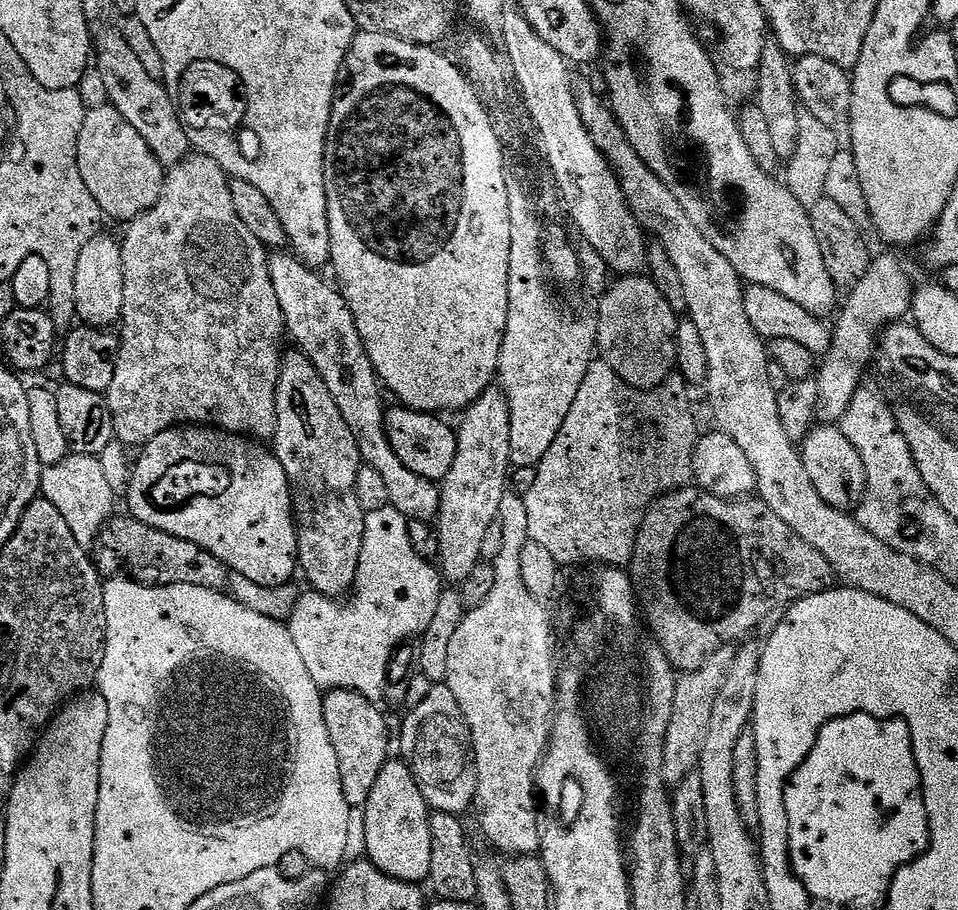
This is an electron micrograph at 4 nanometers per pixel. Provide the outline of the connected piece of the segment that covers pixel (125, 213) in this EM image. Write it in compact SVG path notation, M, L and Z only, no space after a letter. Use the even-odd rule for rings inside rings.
M104 102L101 108L89 107L85 111L82 130L78 134L76 165L80 171L80 183L84 185L85 192L94 194L94 202L98 202L105 217L111 219L113 216L116 220L124 220L123 222L135 220L136 217L141 216L143 212L149 212L156 205L164 189L165 165L161 164L152 153L146 138L142 138L142 134L138 134L138 130L134 130L134 126L130 126L130 122L126 122L126 118L122 118L122 114L118 114L118 110L108 102ZM106 158L132 158L132 160L128 160L130 166L126 168L126 164L114 164L114 160L106 160Z

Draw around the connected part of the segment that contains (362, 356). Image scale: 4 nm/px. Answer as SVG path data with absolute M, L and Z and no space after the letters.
M284 250L273 251L268 258L270 278L274 282L274 294L278 294L278 306L282 306L287 335L296 339L295 347L304 353L322 378L326 390L330 390L334 406L338 406L346 426L350 426L356 436L363 463L376 470L386 482L389 505L407 516L409 521L435 521L440 513L439 487L402 466L398 454L394 454L384 430L386 408L380 405L382 388L344 297L331 283L328 285L322 277L315 276L304 263L303 259Z

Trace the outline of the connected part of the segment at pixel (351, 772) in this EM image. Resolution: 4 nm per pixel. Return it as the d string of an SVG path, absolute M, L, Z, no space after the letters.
M346 688L329 691L324 696L324 718L326 731L338 758L338 774L341 779L366 778L373 781L383 770L388 756L388 728L384 716L373 701L362 698Z

